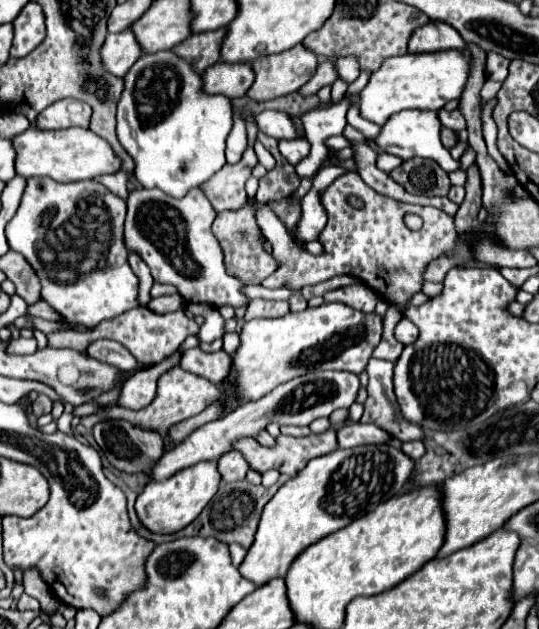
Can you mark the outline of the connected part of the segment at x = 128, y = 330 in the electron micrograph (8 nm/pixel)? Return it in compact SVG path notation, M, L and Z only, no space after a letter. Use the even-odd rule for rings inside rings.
M133 308L129 312L123 312L121 316L115 316L113 320L103 320L101 324L89 328L87 332L55 332L55 334L47 334L47 338L51 348L75 348L79 352L85 352L87 344L97 338L117 340L137 358L139 364L153 366L169 358L173 352L177 352L179 346L185 342L185 338L197 332L199 332L199 324L193 318L187 318L185 312L155 314L149 308Z

